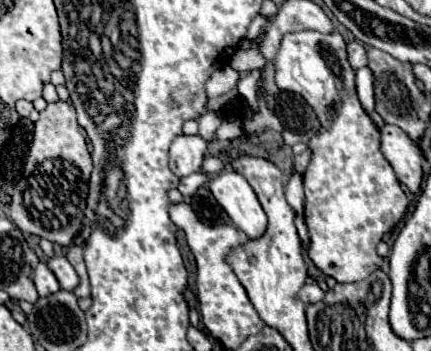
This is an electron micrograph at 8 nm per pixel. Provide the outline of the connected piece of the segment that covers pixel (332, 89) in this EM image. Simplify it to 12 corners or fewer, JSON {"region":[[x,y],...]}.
{"region":[[286,33],[276,83],[322,128],[304,171],[308,257],[382,265],[408,199],[356,99],[340,33]]}

